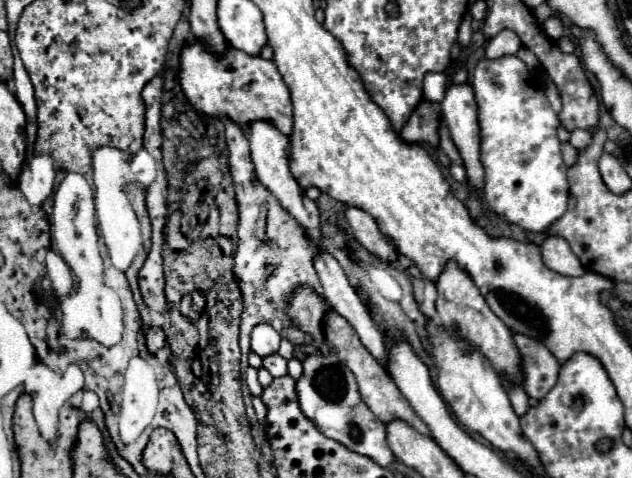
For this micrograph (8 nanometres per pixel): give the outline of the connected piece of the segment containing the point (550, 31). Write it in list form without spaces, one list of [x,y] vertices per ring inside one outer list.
[[[548,18],[544,24],[542,24],[542,34],[546,36],[546,38],[552,38],[552,40],[556,40],[558,36],[562,36],[562,22],[560,22],[560,18]]]

